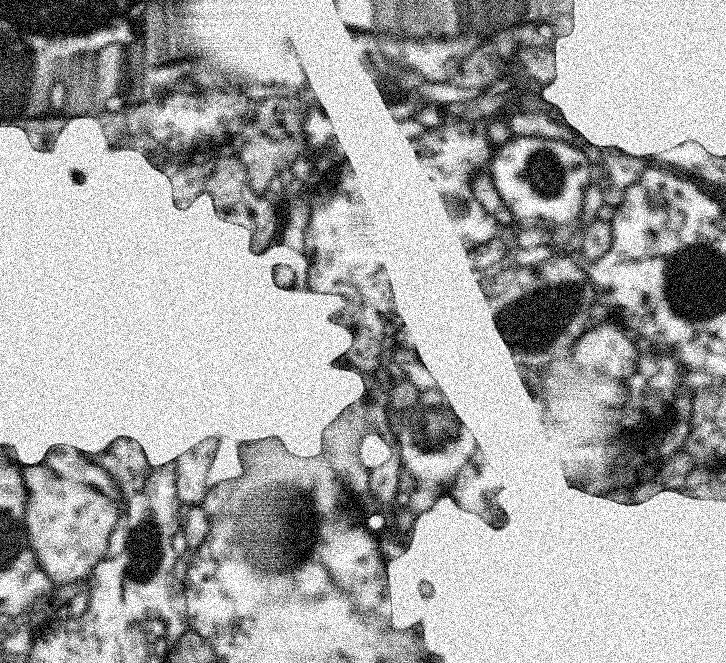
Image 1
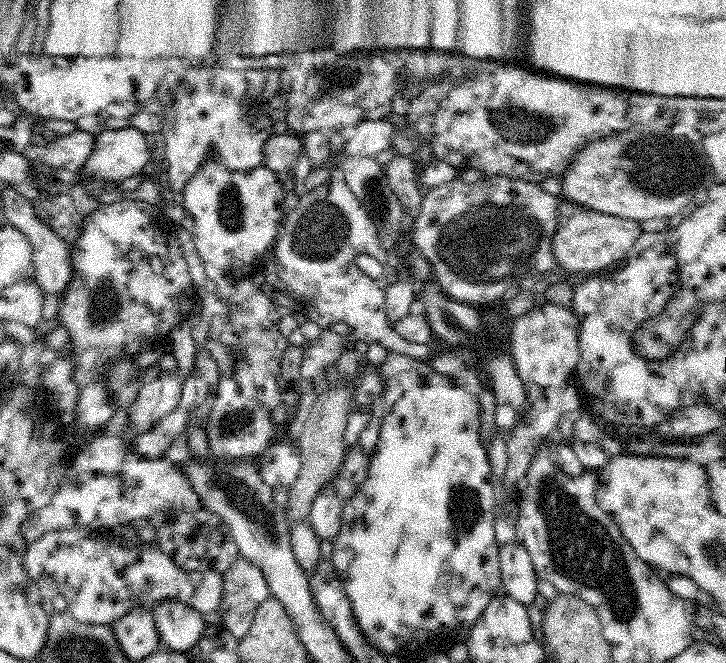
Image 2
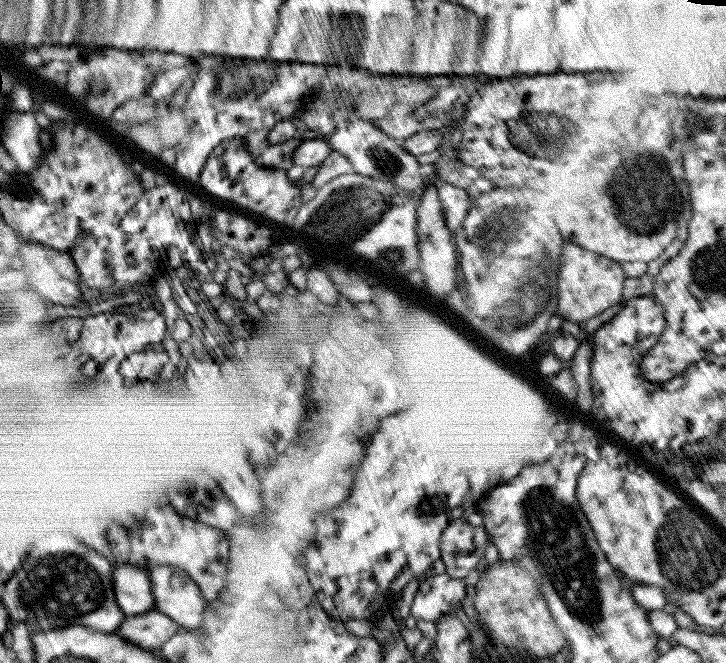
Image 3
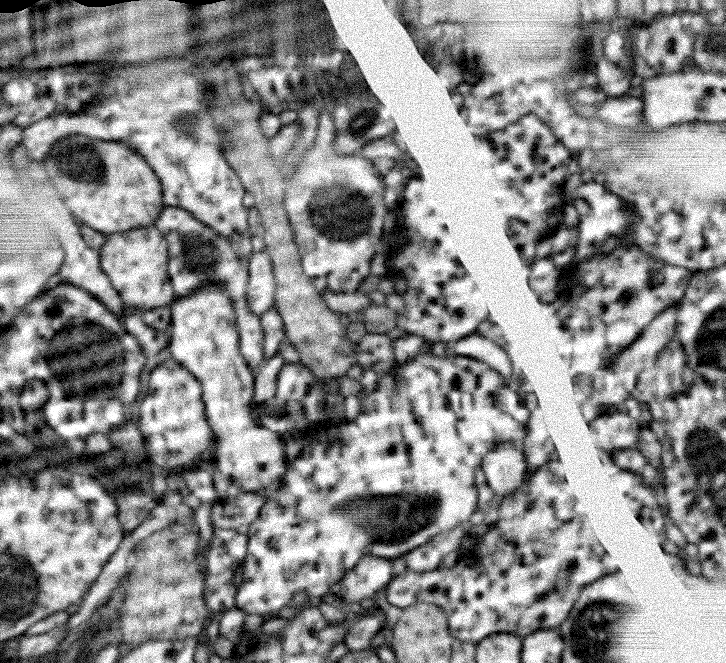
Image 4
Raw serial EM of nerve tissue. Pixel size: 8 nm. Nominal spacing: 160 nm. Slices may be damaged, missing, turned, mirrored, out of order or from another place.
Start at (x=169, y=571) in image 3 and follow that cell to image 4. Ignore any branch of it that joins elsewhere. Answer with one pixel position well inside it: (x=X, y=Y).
(x=501, y=656)

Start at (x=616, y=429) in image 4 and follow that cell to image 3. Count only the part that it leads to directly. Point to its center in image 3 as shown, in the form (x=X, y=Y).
(x=148, y=365)

